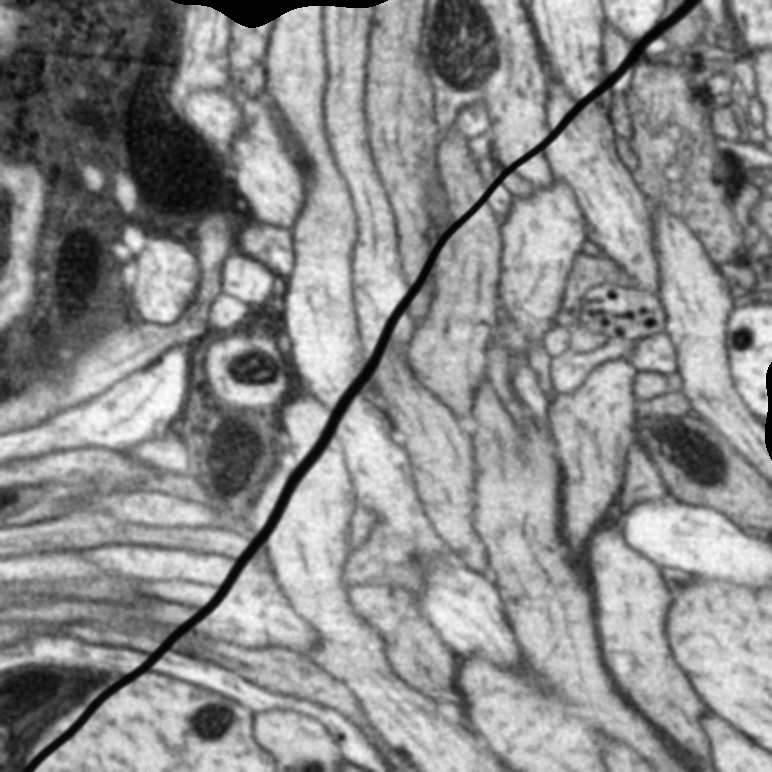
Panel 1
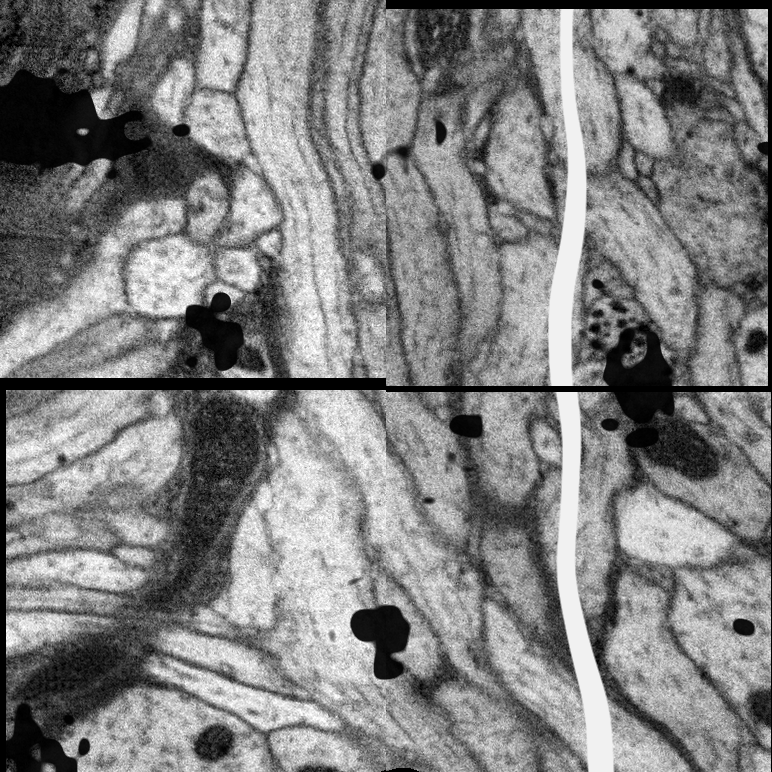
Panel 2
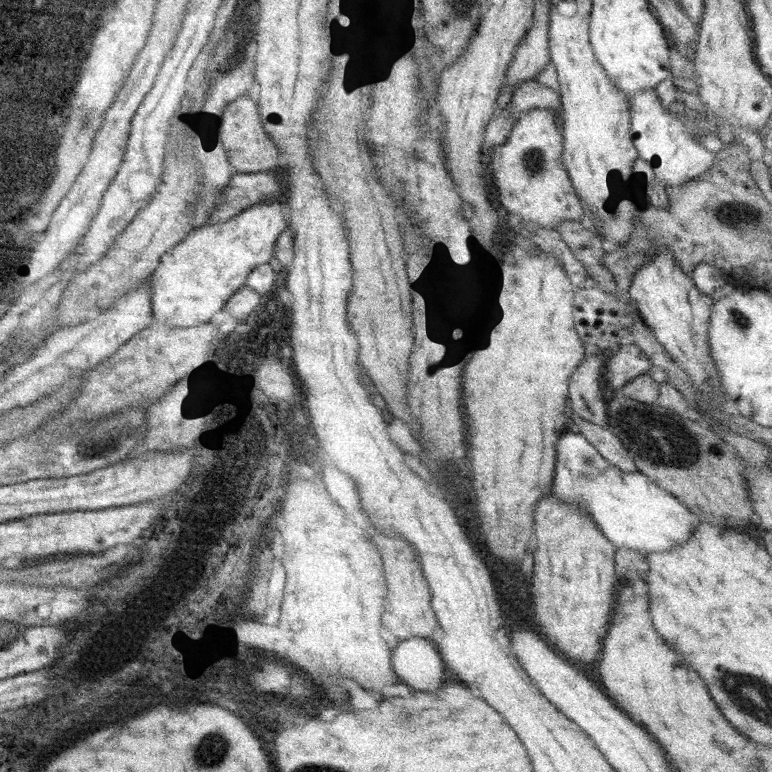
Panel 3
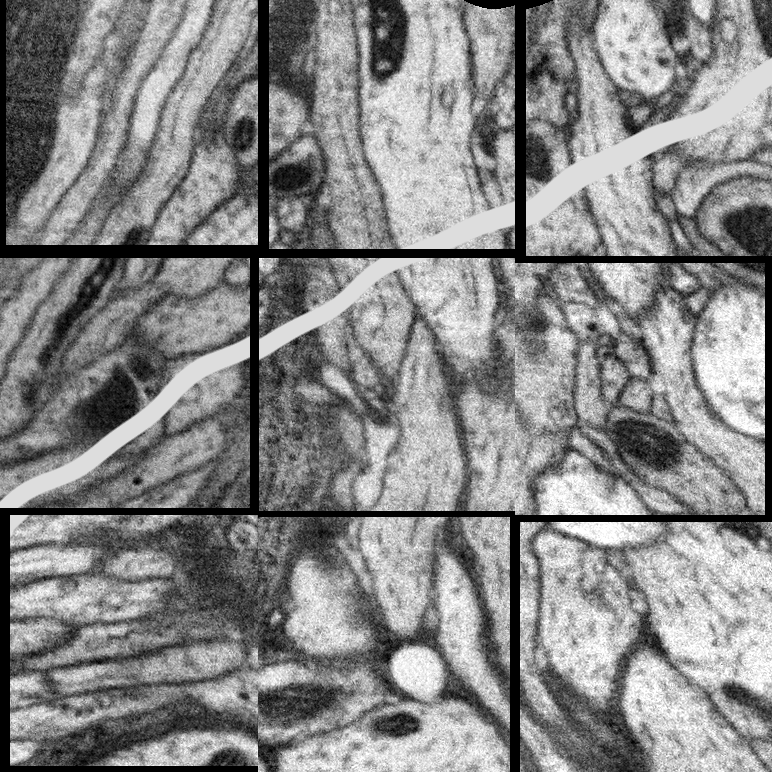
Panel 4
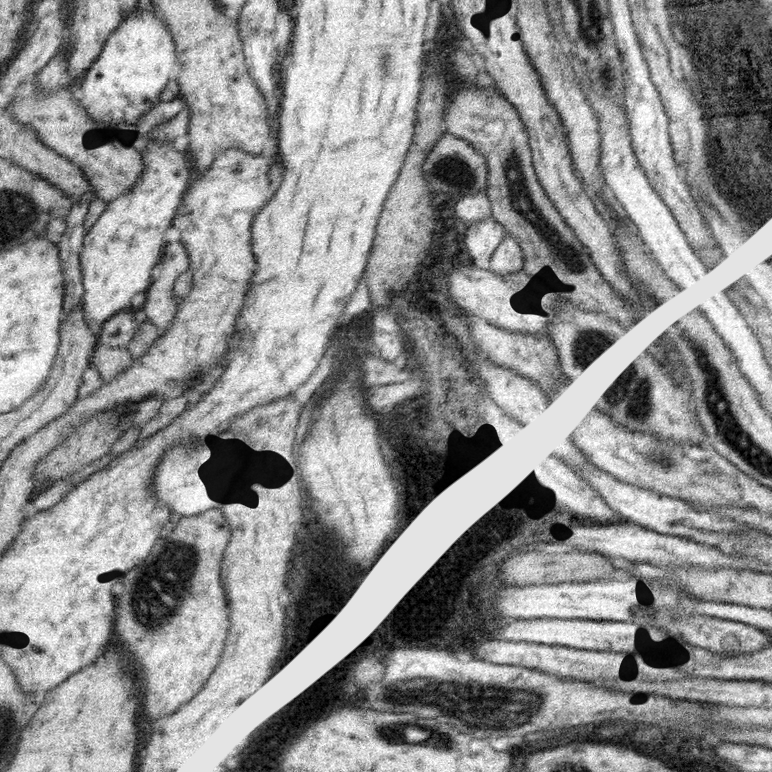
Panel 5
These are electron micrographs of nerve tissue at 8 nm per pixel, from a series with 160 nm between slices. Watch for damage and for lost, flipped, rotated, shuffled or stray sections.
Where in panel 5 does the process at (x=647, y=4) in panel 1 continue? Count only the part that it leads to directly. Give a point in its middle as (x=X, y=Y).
(x=137, y=60)

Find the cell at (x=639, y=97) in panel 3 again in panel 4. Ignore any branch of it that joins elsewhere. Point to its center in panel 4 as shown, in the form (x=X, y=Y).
(x=696, y=181)

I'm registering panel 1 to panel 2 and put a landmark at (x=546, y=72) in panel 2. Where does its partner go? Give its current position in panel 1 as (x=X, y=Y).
(x=565, y=70)

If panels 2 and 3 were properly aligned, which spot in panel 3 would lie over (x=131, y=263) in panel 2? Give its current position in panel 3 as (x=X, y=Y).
(x=138, y=271)

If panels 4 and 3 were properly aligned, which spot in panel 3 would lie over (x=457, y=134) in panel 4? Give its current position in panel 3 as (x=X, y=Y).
(x=453, y=155)

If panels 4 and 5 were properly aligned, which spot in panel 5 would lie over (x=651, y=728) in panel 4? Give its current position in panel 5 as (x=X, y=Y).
(x=122, y=705)

